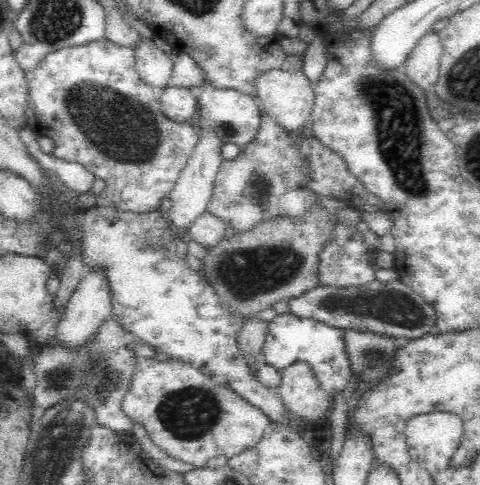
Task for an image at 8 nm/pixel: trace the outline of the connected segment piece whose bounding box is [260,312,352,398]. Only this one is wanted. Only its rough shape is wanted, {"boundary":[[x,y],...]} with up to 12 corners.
{"boundary":[[289,312],[260,354],[279,371],[308,363],[334,398],[352,372],[343,329]]}

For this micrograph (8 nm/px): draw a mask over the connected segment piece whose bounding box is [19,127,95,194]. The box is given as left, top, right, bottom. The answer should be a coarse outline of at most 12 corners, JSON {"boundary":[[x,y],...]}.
{"boundary":[[22,127],[19,139],[42,170],[56,174],[78,194],[91,191],[95,176],[83,164],[58,161]]}

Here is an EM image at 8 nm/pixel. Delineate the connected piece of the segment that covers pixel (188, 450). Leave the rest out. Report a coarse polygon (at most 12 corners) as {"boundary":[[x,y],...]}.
{"boundary":[[140,358],[123,409],[196,467],[271,421],[178,358]]}

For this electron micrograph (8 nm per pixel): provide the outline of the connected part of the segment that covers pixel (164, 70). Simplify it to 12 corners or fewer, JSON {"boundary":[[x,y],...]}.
{"boundary":[[147,41],[135,49],[140,78],[165,89],[173,73],[166,51]]}

